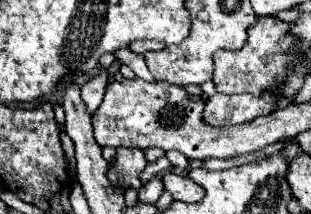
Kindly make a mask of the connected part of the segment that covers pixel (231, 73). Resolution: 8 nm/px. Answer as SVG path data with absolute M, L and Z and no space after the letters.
M271 16L257 18L257 24L249 28L247 44L235 52L215 52L213 56L213 84L221 94L241 94L249 92L259 96L261 92L275 86L275 78L285 72L287 64L293 60L293 36L289 34L289 24L279 22Z

